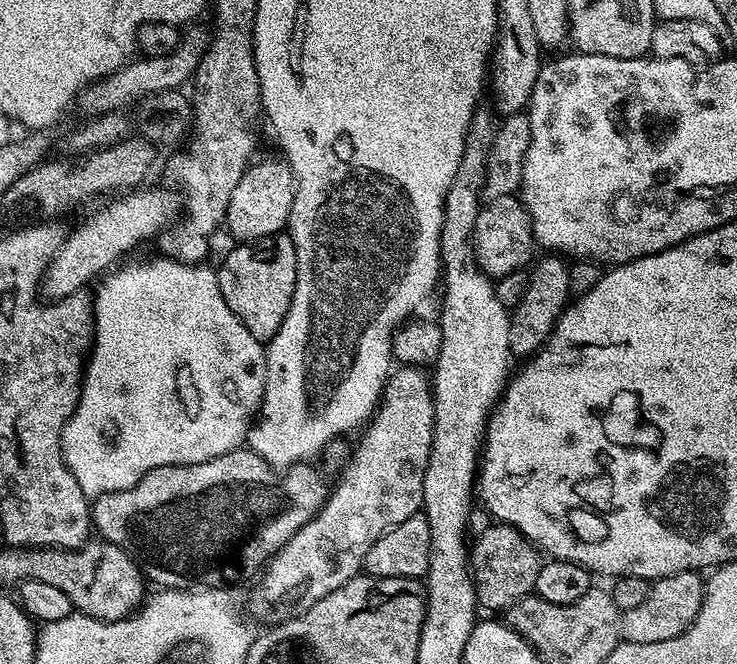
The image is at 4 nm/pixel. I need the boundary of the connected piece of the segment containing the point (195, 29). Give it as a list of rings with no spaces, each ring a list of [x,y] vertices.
[[[193,23],[181,35],[180,44],[169,55],[154,58],[138,58],[132,63],[133,66],[125,66],[117,74],[113,74],[105,79],[95,81],[94,86],[79,97],[78,108],[85,113],[85,117],[101,115],[105,112],[118,112],[127,109],[127,104],[131,100],[136,100],[144,96],[158,94],[166,90],[172,90],[188,83],[195,77],[196,70],[201,59],[208,50],[211,40],[211,29],[207,23]]]

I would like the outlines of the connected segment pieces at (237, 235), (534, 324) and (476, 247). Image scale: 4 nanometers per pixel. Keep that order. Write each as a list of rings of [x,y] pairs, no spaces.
[[[277,158],[253,163],[231,191],[225,215],[225,230],[230,232],[236,242],[243,243],[252,243],[281,233],[287,227],[294,192],[292,169],[285,161]]]
[[[544,254],[544,257],[539,260],[540,257],[531,269],[524,297],[510,312],[508,322],[510,346],[508,350],[513,357],[525,356],[524,358],[531,358],[537,355],[540,349],[548,343],[557,322],[560,320],[560,316],[570,304],[568,290],[569,265],[556,254]]]
[[[503,196],[481,207],[472,231],[472,249],[476,255],[476,265],[485,276],[499,278],[527,269],[534,260],[532,248],[534,249],[532,219],[524,209],[523,200],[516,196]]]

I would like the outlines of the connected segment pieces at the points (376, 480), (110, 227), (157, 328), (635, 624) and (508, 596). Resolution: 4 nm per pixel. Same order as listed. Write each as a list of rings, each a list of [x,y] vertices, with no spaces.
[[[400,366],[389,375],[388,383],[384,386],[384,395],[381,396],[374,415],[367,421],[366,427],[363,429],[363,432],[365,431],[364,437],[361,438],[360,445],[357,446],[356,453],[353,454],[352,461],[349,462],[348,469],[344,472],[344,477],[337,482],[336,488],[334,484],[327,500],[324,501],[324,507],[320,509],[320,513],[310,522],[306,522],[306,526],[299,528],[294,534],[294,538],[290,538],[290,542],[286,542],[286,546],[281,548],[263,569],[262,575],[259,577],[259,580],[261,579],[260,589],[256,592],[256,612],[258,615],[269,616],[272,622],[283,622],[292,619],[294,616],[302,615],[307,608],[314,606],[314,602],[326,598],[326,594],[338,590],[338,586],[342,586],[346,582],[350,582],[355,576],[361,575],[364,559],[370,550],[370,546],[374,546],[374,542],[378,542],[378,538],[382,538],[382,534],[390,531],[395,524],[406,522],[406,518],[410,518],[415,512],[421,511],[424,502],[424,470],[428,467],[428,459],[432,453],[432,431],[436,417],[436,401],[432,399],[432,381],[429,373],[424,372],[427,371],[420,366]]]
[[[156,188],[150,189],[149,192],[140,191],[144,190],[134,190],[123,195],[126,197],[116,201],[108,210],[96,213],[73,234],[71,231],[63,247],[48,263],[44,279],[40,281],[40,293],[47,301],[61,300],[85,289],[88,286],[86,284],[96,275],[99,277],[107,273],[119,256],[126,255],[135,244],[140,244],[151,236],[152,239],[159,237],[160,233],[173,223],[178,214],[178,196],[175,191],[159,192]]]
[[[167,258],[159,259],[153,264],[144,264],[141,268],[124,268],[121,272],[113,271],[105,275],[104,285],[94,292],[96,335],[86,360],[84,387],[80,389],[80,401],[75,412],[60,433],[60,449],[66,466],[70,474],[74,474],[78,486],[82,486],[84,495],[89,498],[132,488],[155,468],[171,464],[197,464],[234,451],[245,443],[250,421],[259,413],[260,405],[264,402],[265,345],[258,338],[254,338],[254,334],[250,334],[250,330],[246,330],[246,326],[242,326],[240,319],[232,313],[230,306],[226,306],[222,298],[222,290],[216,281],[216,272],[208,269],[208,266],[193,266],[173,262]]]
[[[675,572],[661,580],[651,581],[646,598],[638,606],[620,614],[620,639],[629,644],[666,642],[666,638],[681,636],[694,622],[704,597],[705,581],[701,573]]]
[[[492,522],[489,525],[489,528],[477,538],[476,544],[474,540],[470,550],[470,567],[472,581],[476,587],[476,602],[481,609],[506,610],[535,589],[542,553],[516,528],[499,522]]]

